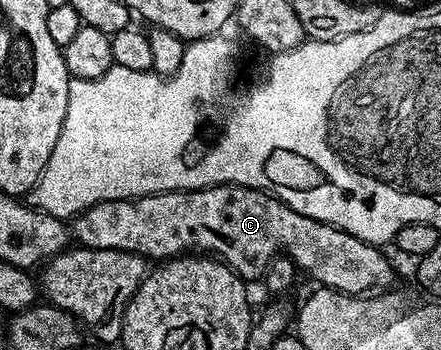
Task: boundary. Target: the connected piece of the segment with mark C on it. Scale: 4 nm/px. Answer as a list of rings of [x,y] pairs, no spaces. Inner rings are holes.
[[[232,183],[201,187],[199,191],[161,191],[158,195],[141,195],[139,199],[106,199],[74,216],[72,235],[81,246],[136,253],[147,261],[165,261],[187,253],[205,253],[225,263],[246,281],[261,280],[266,274],[266,266],[283,255],[294,262],[299,272],[307,271],[315,279],[315,284],[331,287],[343,295],[374,293],[389,288],[394,279],[389,261],[378,252],[381,250],[375,244],[360,241],[339,227],[304,217],[304,213],[296,213],[296,209],[280,202],[275,195],[251,187],[235,187]]]

